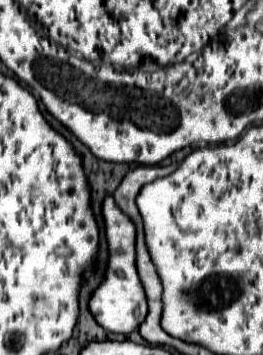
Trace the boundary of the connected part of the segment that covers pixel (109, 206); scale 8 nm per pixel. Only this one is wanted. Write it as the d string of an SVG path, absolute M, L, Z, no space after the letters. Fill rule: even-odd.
M107 196L103 200L101 214L103 214L103 222L105 222L105 240L107 240L107 248L109 248L109 260L107 260L105 278L101 280L101 284L97 286L97 290L93 290L93 294L89 298L89 312L93 314L93 318L105 332L127 334L127 332L137 330L137 326L143 322L143 318L147 314L145 292L143 292L143 286L139 282L137 268L135 268L135 226L117 208L117 204L111 196Z

